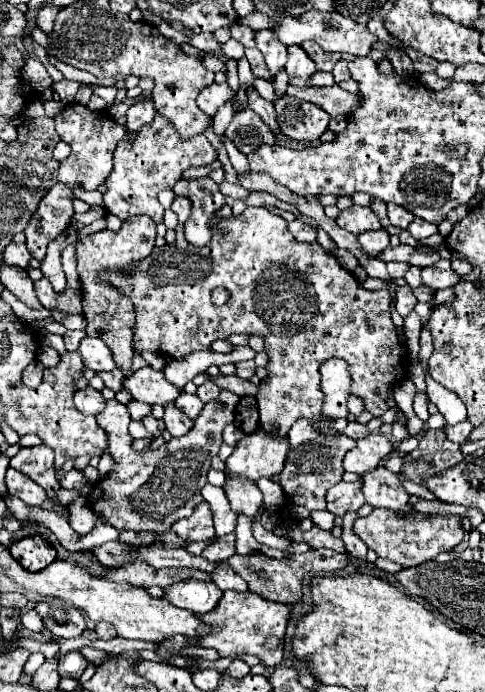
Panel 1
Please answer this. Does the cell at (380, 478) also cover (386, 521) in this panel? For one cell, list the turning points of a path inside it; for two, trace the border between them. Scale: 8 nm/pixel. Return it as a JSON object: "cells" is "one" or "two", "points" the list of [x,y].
{"cells":"two","points":[[375,509],[386,509],[387,511],[395,512],[395,515],[398,515],[399,517],[413,516],[415,513]]}

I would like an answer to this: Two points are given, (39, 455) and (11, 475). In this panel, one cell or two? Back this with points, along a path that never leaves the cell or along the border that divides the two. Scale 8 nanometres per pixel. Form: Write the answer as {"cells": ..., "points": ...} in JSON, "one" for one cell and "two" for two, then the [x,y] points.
{"cells":"two","points":[[10,467],[37,482],[46,490],[48,499]]}

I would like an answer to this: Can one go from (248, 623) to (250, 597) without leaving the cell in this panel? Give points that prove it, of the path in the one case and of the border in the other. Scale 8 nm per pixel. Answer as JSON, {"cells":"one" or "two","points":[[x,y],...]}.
{"cells":"one","points":[[249,622]]}

